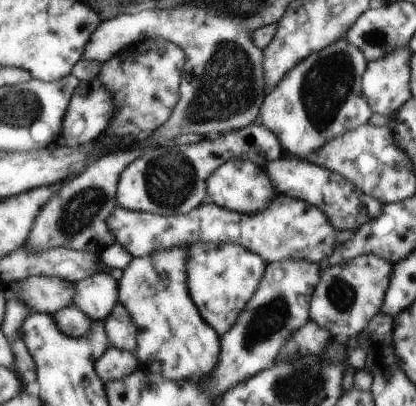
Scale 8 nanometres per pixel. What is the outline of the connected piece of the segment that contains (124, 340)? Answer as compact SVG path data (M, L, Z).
M117 303L107 319L104 319L108 340L111 347L127 352L135 352L137 344L137 326L123 304Z

